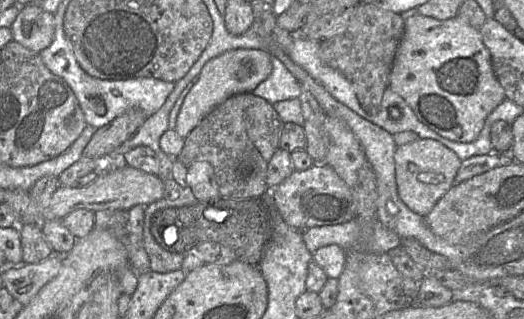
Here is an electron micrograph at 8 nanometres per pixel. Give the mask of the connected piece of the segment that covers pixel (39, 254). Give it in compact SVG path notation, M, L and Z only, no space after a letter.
M25 224L18 228L24 264L36 264L46 260L53 250L46 240L41 226Z

